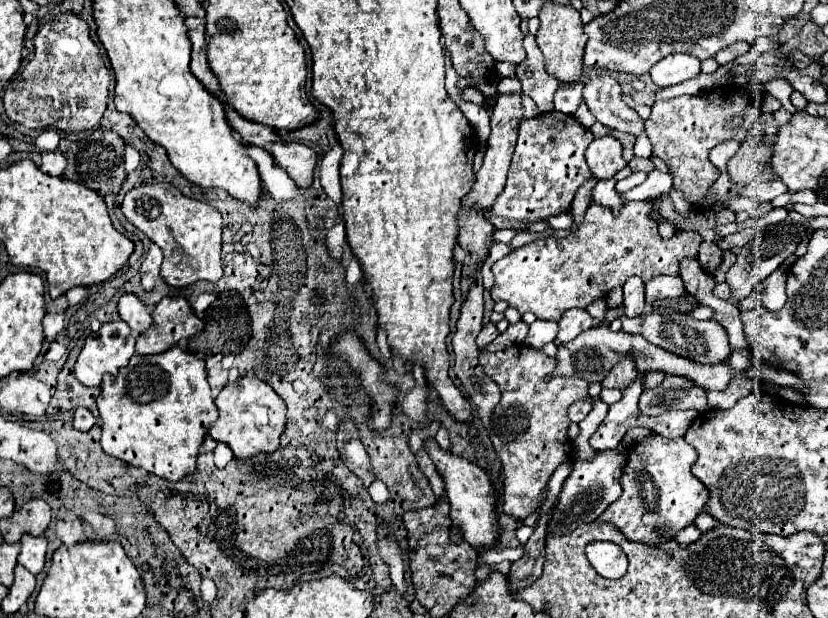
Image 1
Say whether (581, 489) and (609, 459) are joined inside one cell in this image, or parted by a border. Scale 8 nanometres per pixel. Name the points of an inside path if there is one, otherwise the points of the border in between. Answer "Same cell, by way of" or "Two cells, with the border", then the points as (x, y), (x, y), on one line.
Same cell, by way of (596, 485)

